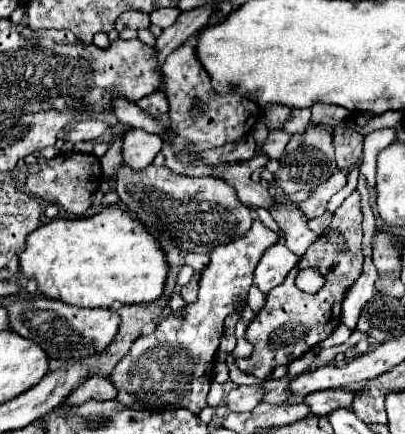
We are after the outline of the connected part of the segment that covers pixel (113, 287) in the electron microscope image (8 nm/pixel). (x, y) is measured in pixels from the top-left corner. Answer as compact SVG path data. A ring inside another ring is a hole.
M102 207L92 217L54 219L40 225L20 255L20 271L38 281L42 295L78 307L112 307L114 303L152 303L162 297L168 261L156 237L124 209Z

